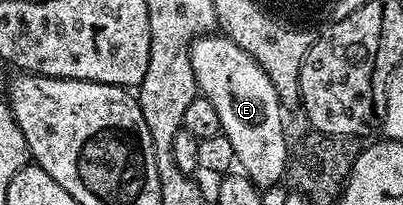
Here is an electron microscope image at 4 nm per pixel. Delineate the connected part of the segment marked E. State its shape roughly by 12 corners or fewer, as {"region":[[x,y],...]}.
{"region":[[219,33],[192,44],[239,169],[272,186],[288,166],[280,97]]}

